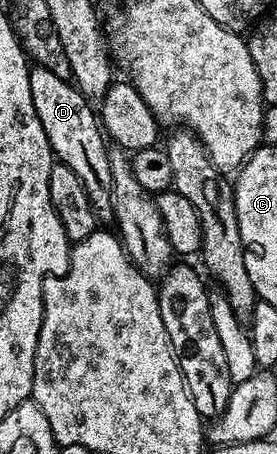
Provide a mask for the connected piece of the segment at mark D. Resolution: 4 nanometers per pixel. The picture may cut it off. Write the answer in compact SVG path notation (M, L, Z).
M34 65L29 76L29 90L37 118L45 129L54 157L73 169L89 196L96 217L107 222L114 219L112 208L112 170L109 168L110 151L98 115L90 102L72 81L57 76L51 69Z

